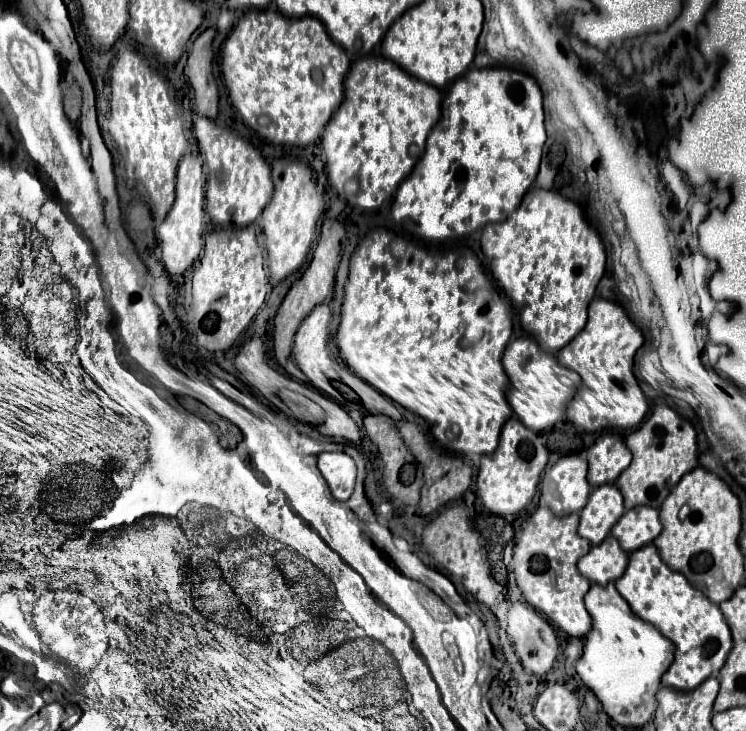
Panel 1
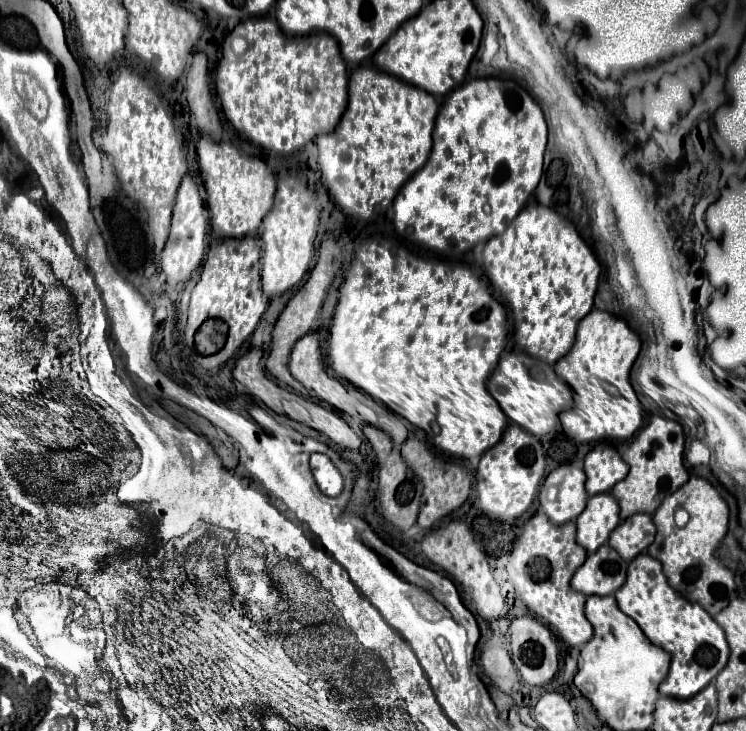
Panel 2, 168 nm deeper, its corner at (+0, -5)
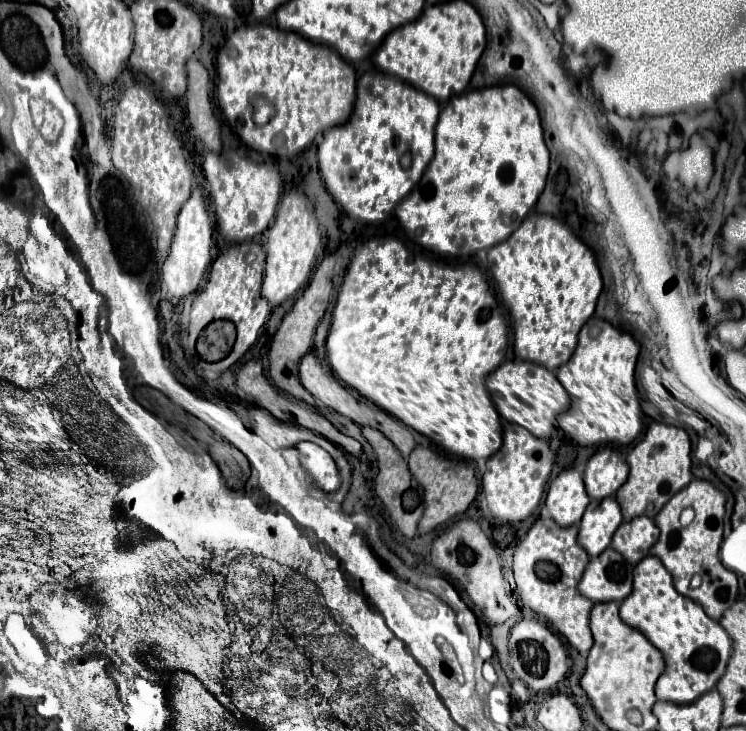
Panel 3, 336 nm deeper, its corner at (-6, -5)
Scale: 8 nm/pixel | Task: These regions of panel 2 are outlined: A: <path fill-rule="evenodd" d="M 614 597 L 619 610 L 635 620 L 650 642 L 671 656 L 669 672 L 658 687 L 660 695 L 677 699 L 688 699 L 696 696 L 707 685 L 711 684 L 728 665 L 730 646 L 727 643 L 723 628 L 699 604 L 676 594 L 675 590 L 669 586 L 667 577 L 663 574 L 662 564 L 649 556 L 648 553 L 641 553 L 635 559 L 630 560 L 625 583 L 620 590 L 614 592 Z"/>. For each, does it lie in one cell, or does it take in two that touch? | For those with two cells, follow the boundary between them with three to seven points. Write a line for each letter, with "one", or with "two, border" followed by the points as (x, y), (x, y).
A: one

